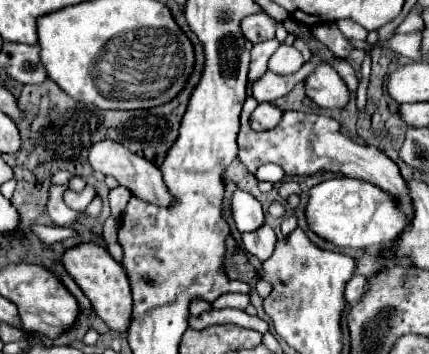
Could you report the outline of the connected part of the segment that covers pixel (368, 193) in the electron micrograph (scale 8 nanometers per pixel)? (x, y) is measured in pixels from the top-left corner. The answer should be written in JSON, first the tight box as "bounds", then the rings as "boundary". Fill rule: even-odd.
{"bounds":[305,178,407,248],"boundary":[[[333,178],[313,186],[309,190],[305,218],[319,238],[337,248],[375,248],[397,238],[407,226],[407,218],[385,192],[369,182],[353,178]]]}

